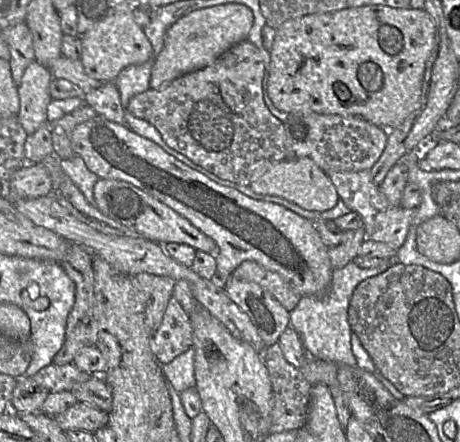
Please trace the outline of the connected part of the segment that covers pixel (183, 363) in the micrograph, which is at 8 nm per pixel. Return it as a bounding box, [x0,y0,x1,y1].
[161,347,195,394]

